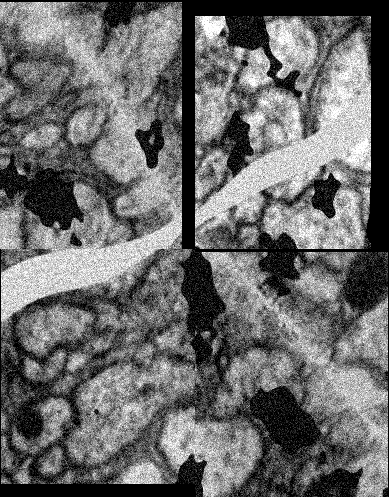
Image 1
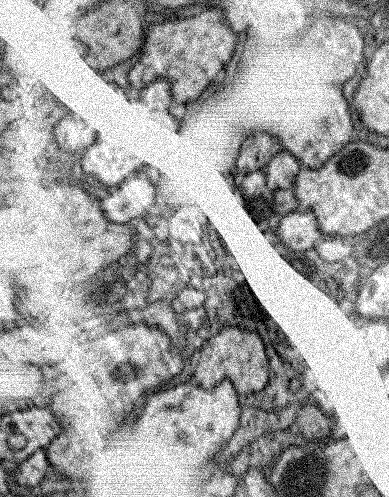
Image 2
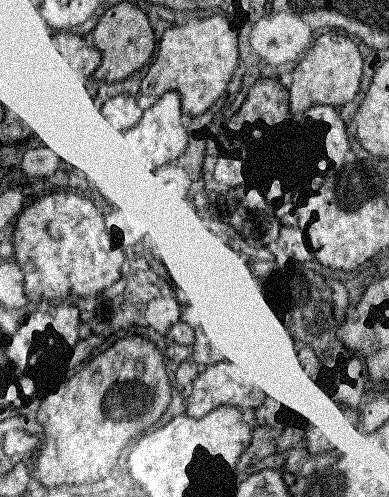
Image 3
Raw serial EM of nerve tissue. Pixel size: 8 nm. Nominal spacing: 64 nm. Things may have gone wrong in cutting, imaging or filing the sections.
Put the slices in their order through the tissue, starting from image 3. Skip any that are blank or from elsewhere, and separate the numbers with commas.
3, 2, 1

